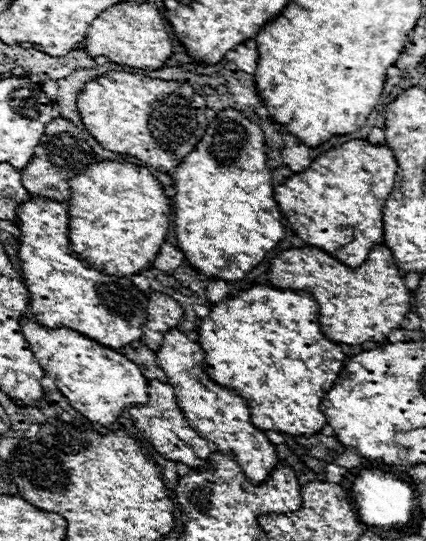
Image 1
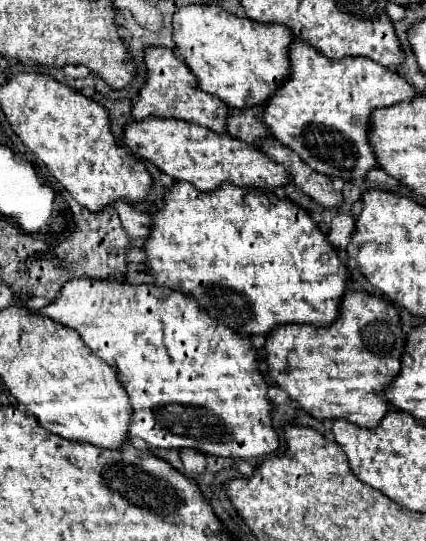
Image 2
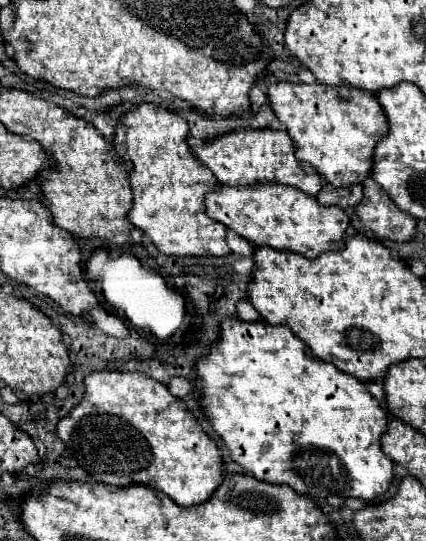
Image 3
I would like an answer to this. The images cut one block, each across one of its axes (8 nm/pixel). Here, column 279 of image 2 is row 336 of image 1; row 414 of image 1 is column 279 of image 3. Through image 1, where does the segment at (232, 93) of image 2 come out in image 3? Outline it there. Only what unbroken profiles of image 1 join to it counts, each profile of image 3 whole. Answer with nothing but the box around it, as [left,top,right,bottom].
[268,82,388,188]

